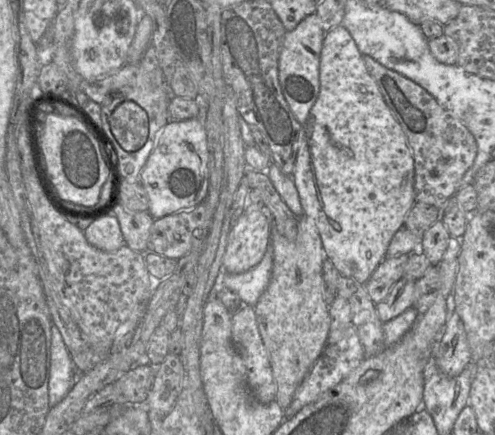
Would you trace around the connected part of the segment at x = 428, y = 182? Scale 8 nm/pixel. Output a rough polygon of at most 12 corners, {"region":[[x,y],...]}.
{"region":[[362,57],[409,144],[415,203],[443,210],[475,138],[420,85]]}

